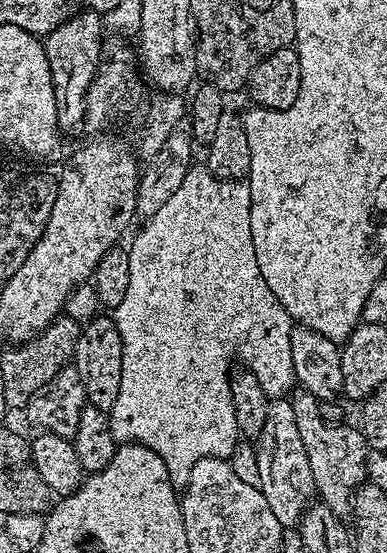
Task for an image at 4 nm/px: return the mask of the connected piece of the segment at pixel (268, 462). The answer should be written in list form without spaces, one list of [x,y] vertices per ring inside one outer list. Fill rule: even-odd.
[[[275,399],[268,404],[265,427],[261,427],[254,449],[259,468],[258,486],[265,495],[265,503],[269,503],[273,515],[277,515],[284,527],[298,526],[316,492],[313,471],[309,471],[309,455],[305,455],[305,443],[301,443],[301,431],[297,431],[290,400]]]

